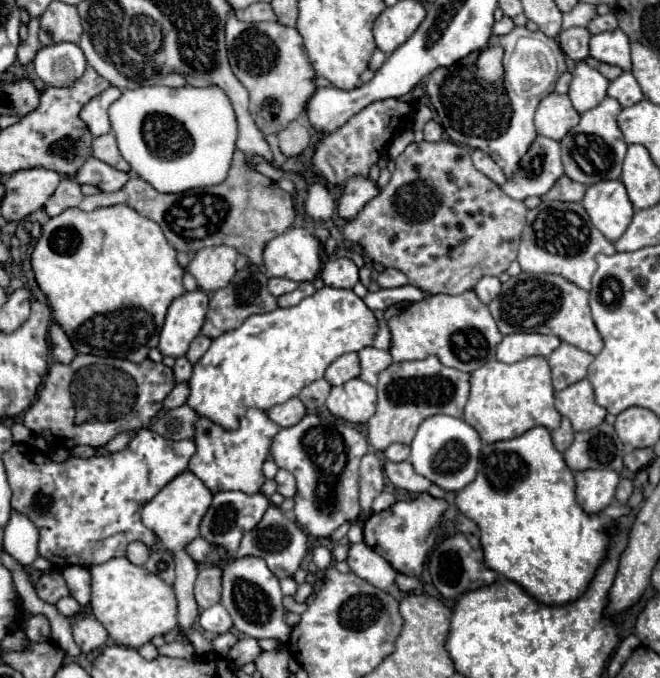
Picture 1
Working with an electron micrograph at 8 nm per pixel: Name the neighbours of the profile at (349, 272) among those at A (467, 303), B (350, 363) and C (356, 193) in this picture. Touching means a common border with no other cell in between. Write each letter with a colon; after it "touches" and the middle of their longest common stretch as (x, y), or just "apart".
A: apart
B: apart
C: apart

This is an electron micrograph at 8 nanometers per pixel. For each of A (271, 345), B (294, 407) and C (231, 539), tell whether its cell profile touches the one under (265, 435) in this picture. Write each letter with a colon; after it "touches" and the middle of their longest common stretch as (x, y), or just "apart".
A: touches (239, 421)
B: touches (272, 420)
C: touches (236, 490)

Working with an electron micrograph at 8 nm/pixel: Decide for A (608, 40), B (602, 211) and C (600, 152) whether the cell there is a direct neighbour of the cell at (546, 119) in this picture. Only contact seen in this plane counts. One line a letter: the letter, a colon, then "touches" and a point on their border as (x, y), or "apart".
A: apart
B: apart
C: touches (572, 128)

